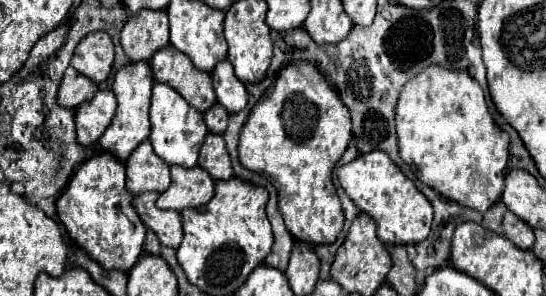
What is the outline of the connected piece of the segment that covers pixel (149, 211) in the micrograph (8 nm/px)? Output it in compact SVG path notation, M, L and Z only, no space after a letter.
M142 193L134 197L134 207L142 223L158 235L158 241L166 247L178 247L182 241L182 217L178 211L164 211L156 207L158 193Z

